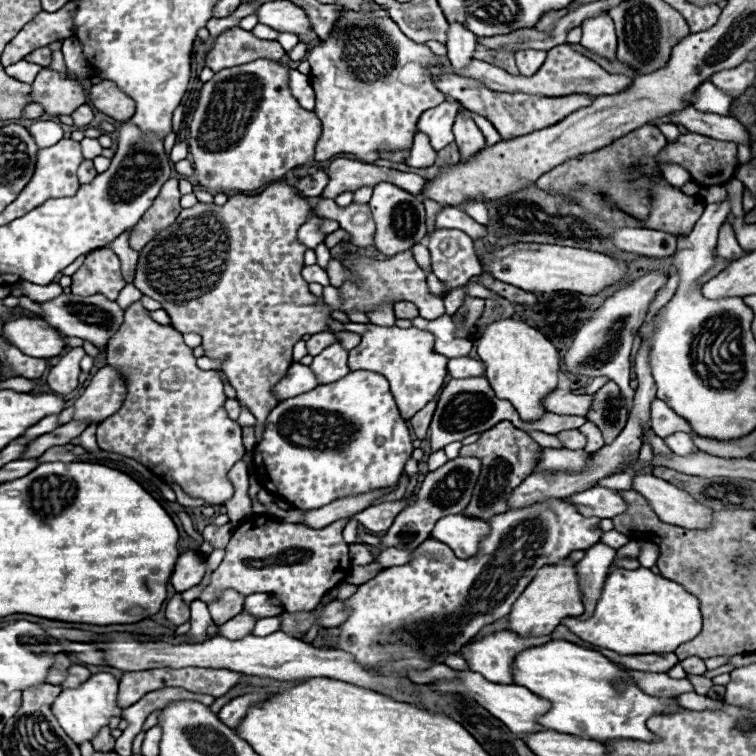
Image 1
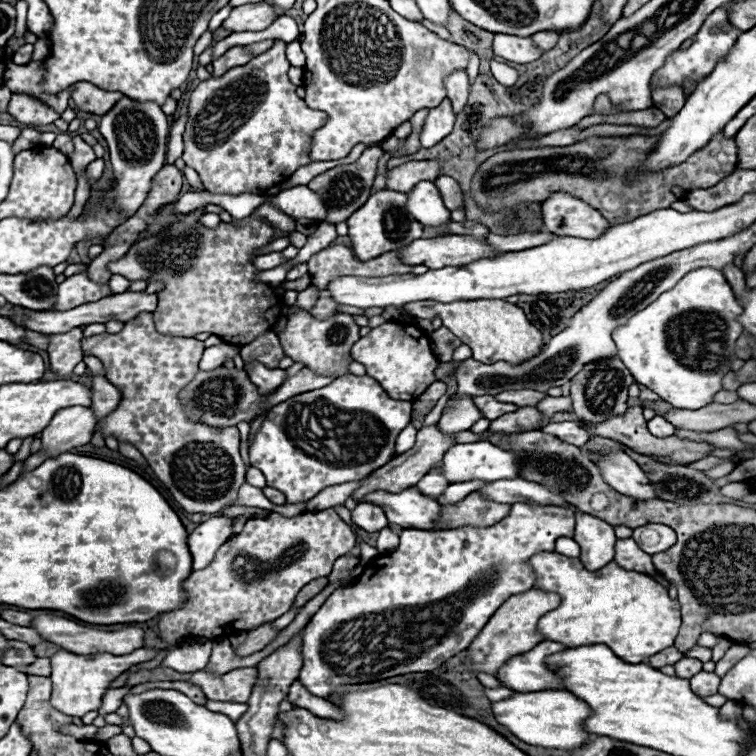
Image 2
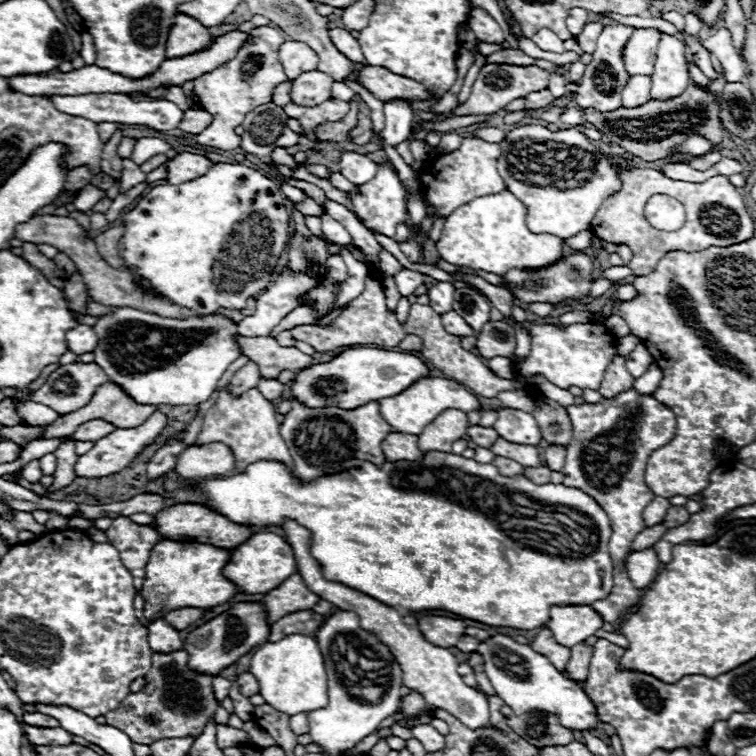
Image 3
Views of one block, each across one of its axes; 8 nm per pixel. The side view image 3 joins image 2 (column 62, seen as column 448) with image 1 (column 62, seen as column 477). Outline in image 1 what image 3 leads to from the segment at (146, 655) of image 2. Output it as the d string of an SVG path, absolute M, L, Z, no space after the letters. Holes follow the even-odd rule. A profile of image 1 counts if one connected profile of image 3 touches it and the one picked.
M96 672L78 688L64 688L60 696L56 696L56 700L52 702L52 714L76 744L82 744L84 740L90 742L94 734L108 724L110 716L120 716L122 710L116 706L116 692L118 680L108 672Z

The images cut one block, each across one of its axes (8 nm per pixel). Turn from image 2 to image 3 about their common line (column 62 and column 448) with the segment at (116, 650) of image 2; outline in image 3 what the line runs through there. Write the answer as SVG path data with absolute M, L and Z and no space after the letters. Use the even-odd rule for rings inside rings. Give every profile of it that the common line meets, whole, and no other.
M422 616L418 620L418 626L424 638L440 648L452 648L466 634L466 626L462 620L446 616Z

